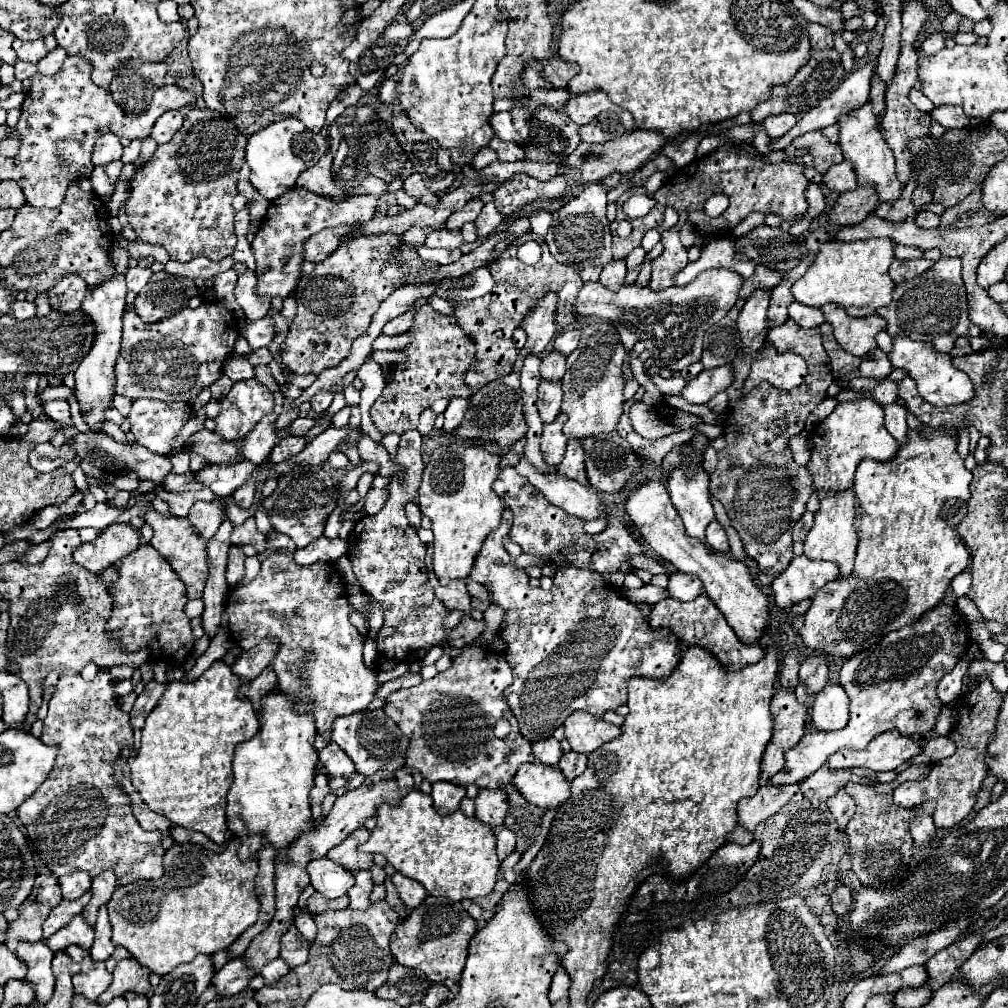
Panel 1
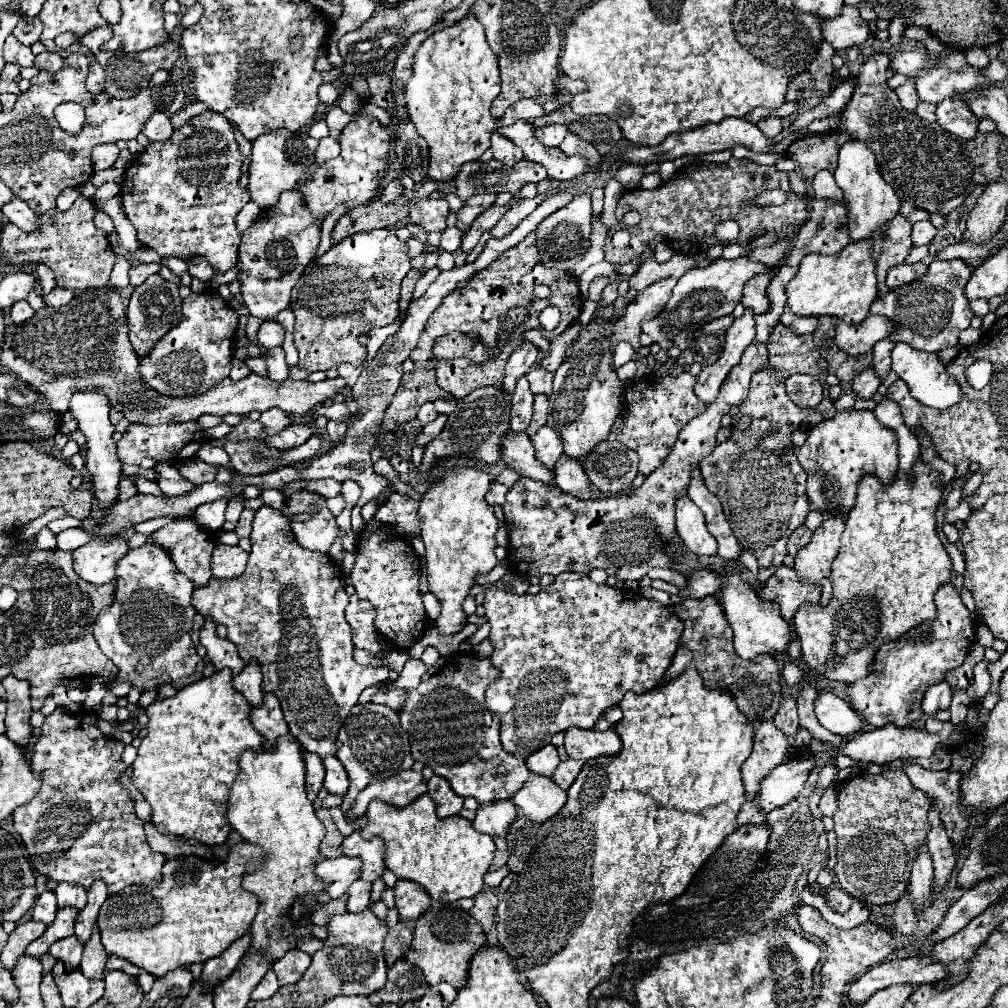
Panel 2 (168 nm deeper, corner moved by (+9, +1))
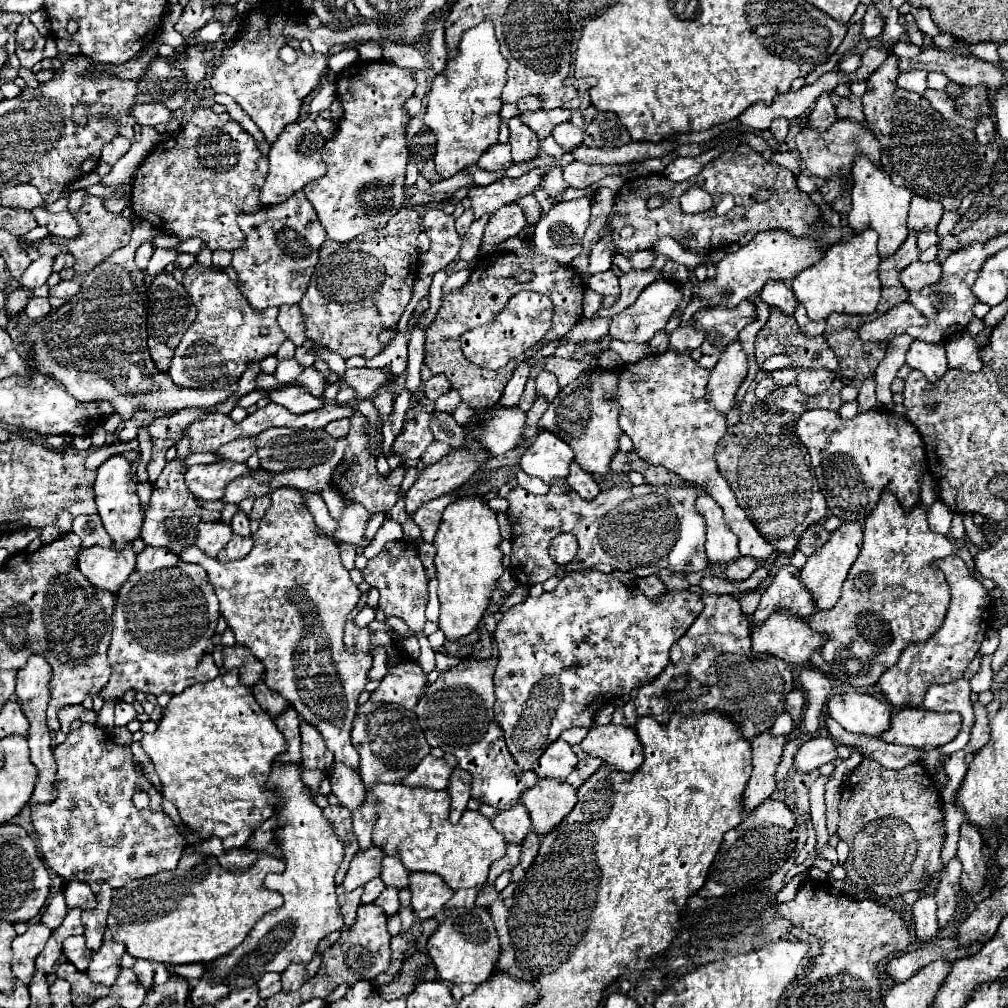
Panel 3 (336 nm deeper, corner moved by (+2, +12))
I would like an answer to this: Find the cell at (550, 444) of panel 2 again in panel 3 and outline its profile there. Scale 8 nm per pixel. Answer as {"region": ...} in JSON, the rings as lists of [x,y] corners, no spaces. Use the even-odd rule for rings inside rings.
{"region":[[[543,429],[523,453],[519,465],[527,475],[535,475],[549,485],[555,477],[567,477],[573,457],[575,455],[565,441]]]}

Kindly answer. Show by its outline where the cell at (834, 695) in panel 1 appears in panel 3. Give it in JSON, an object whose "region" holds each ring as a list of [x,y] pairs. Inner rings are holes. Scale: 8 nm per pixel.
{"region":[[[853,691],[831,695],[827,709],[843,729],[869,737],[879,737],[879,733],[889,727],[891,719],[891,709],[887,703]]]}

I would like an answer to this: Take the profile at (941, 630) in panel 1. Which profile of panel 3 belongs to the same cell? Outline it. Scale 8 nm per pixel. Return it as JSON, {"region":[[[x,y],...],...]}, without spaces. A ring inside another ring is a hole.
{"region":[[[951,555],[937,561],[935,565],[939,565],[939,569],[945,573],[945,579],[951,587],[951,605],[941,629],[925,643],[907,645],[897,665],[879,677],[877,683],[881,687],[881,693],[895,707],[921,707],[929,685],[951,683],[963,677],[965,667],[977,655],[985,633],[991,629],[991,601],[987,597],[987,589],[967,573],[965,561],[959,555]]]}

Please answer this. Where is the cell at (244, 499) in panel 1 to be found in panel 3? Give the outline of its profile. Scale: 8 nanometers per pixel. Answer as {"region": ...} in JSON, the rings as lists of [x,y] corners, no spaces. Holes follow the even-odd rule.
{"region":[[[237,511],[237,513],[233,515],[231,529],[233,529],[233,533],[235,533],[235,535],[249,537],[251,533],[249,533],[249,517],[247,517],[247,513],[243,513],[243,511]]]}

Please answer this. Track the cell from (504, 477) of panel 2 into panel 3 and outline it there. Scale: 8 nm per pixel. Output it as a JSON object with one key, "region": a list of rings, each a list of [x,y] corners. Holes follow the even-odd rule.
{"region":[[[515,467],[515,479],[517,479],[519,487],[523,487],[523,489],[535,493],[535,495],[543,495],[543,493],[549,491],[549,485],[547,483],[543,483],[539,477],[527,475],[521,467]]]}

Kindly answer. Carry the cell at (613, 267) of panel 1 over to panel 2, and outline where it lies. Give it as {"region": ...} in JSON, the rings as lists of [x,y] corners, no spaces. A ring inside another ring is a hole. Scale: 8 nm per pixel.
{"region":[[[594,278],[592,282],[590,282],[590,294],[588,294],[588,298],[590,300],[594,300],[594,302],[598,302],[600,298],[602,298],[602,290],[608,286],[608,278]]]}

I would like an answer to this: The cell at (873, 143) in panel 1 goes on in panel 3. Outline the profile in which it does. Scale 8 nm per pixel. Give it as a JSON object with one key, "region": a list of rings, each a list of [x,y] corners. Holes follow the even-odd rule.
{"region":[[[863,153],[855,155],[851,167],[851,211],[847,213],[849,225],[855,233],[865,229],[875,229],[879,233],[879,255],[887,257],[895,253],[895,249],[907,239],[907,211],[911,201],[911,191],[907,187],[897,187],[883,167],[871,163]]]}

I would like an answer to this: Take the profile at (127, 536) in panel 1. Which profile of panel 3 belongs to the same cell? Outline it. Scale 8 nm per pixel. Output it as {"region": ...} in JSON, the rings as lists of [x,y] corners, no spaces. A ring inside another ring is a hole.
{"region":[[[97,545],[83,549],[79,553],[79,569],[95,587],[117,593],[135,569],[133,545],[125,545],[123,549],[103,549]]]}

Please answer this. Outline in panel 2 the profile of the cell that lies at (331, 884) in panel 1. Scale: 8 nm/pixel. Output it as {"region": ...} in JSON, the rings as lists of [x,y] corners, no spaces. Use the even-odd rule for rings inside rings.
{"region":[[[340,856],[334,860],[326,858],[316,866],[316,876],[326,882],[326,892],[332,898],[340,898],[342,894],[346,894],[348,886],[360,878],[360,868],[362,868],[360,858],[348,856]]]}

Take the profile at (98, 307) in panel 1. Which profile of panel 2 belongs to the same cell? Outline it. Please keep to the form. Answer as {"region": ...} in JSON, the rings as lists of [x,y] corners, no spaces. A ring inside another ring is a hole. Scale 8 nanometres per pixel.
{"region":[[[76,392],[70,400],[70,412],[74,414],[74,418],[78,420],[78,428],[86,434],[88,438],[88,452],[86,452],[86,468],[92,476],[92,484],[94,484],[94,494],[96,494],[96,500],[98,500],[98,506],[100,510],[106,510],[110,512],[110,508],[116,504],[118,500],[118,484],[120,484],[120,478],[122,478],[122,464],[118,460],[118,454],[116,454],[116,444],[112,440],[112,432],[114,432],[114,426],[108,418],[108,412],[110,412],[110,404],[108,404],[108,398],[104,392]]]}

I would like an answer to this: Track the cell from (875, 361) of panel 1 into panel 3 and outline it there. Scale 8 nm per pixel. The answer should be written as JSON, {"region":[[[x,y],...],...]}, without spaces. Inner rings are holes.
{"region":[[[867,377],[859,389],[857,401],[861,405],[861,411],[869,411],[875,407],[875,377]]]}

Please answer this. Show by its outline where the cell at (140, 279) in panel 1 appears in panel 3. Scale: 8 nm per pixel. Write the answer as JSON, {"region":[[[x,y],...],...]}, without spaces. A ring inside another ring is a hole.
{"region":[[[155,249],[153,255],[151,255],[151,259],[149,259],[149,265],[147,265],[145,273],[151,275],[151,277],[155,277],[161,271],[165,271],[165,267],[169,263],[173,263],[175,259],[177,259],[177,251],[175,249]]]}

